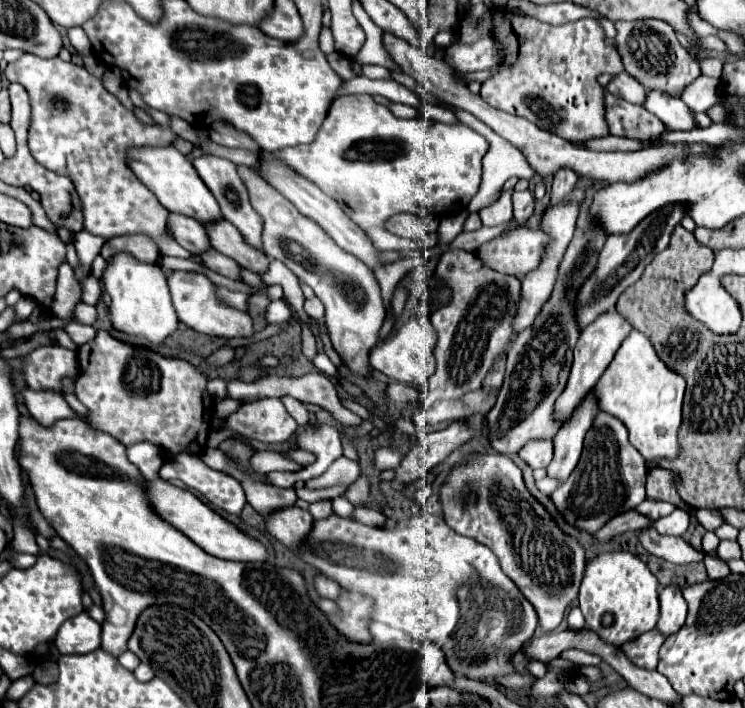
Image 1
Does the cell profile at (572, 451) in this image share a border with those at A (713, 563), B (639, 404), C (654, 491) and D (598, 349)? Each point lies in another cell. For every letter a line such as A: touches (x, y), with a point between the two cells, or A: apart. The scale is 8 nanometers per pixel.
A: apart
B: touches (597, 400)
C: apart
D: touches (577, 405)

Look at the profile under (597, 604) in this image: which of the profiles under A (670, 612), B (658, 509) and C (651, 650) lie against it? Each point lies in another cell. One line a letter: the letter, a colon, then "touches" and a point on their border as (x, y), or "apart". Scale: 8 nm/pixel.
A: touches (659, 606)
B: apart
C: touches (638, 635)

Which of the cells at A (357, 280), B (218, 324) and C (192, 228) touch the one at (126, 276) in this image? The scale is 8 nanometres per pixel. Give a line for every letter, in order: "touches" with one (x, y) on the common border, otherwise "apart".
A: apart
B: touches (171, 298)
C: apart

